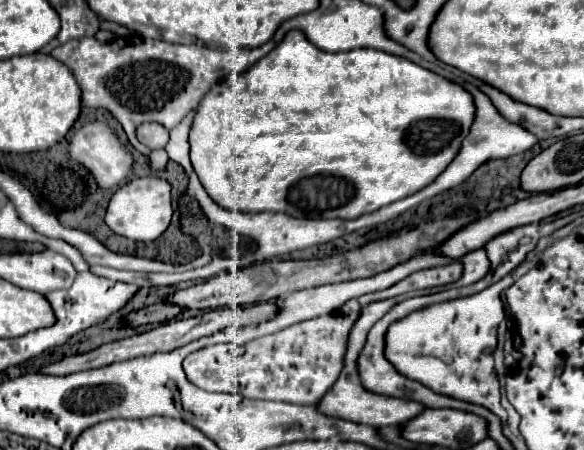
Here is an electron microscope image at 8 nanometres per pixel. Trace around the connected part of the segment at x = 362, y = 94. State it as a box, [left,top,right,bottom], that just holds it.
[190,30,476,220]

